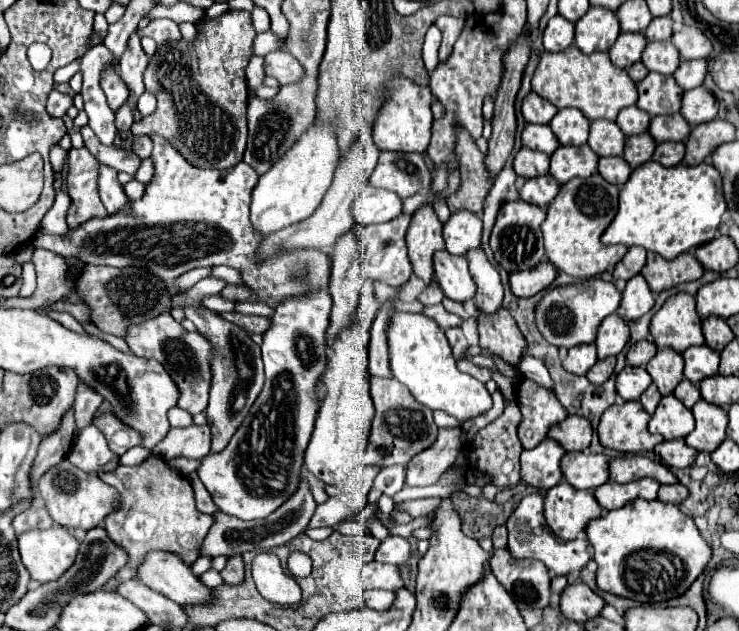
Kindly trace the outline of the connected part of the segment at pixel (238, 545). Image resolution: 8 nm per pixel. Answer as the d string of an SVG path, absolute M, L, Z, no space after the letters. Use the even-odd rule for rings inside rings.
M302 470L302 478L300 478L300 484L298 484L298 490L276 512L272 512L264 520L242 522L238 518L232 518L228 514L220 512L220 510L214 512L214 524L212 524L208 536L202 542L200 556L210 556L210 558L216 558L216 556L234 556L234 554L244 554L248 550L258 550L258 548L264 550L264 548L286 544L288 540L292 540L294 536L298 536L300 532L304 532L304 528L308 526L308 522L310 522L316 506L318 504L314 502L314 496L310 492L308 480L306 480L304 470Z

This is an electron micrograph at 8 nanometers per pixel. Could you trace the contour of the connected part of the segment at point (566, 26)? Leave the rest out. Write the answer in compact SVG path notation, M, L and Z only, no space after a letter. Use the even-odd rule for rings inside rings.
M556 14L550 18L546 30L544 30L544 48L546 52L558 52L572 44L574 40L574 24Z

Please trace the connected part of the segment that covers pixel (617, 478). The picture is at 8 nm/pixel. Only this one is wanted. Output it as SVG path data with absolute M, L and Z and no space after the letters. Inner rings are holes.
M622 456L622 458L610 460L610 480L612 482L632 482L644 476L654 478L660 484L678 482L664 464L648 456Z

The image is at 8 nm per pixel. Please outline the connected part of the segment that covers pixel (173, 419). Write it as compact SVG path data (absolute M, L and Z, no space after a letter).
M174 406L170 412L168 412L168 420L170 420L170 424L176 428L184 428L184 426L190 426L192 424L192 414L190 412L186 412L186 410L182 410L182 408L178 408L178 406Z

